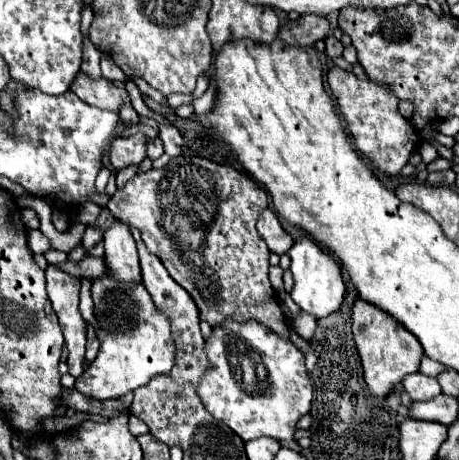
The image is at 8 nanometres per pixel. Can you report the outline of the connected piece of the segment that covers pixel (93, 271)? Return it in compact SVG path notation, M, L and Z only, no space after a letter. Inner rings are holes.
M86 255L78 263L74 263L71 259L67 259L65 263L61 263L61 265L59 265L59 269L78 278L96 278L107 273L104 257L91 257L89 255ZM95 263L97 263L97 265L95 265Z

